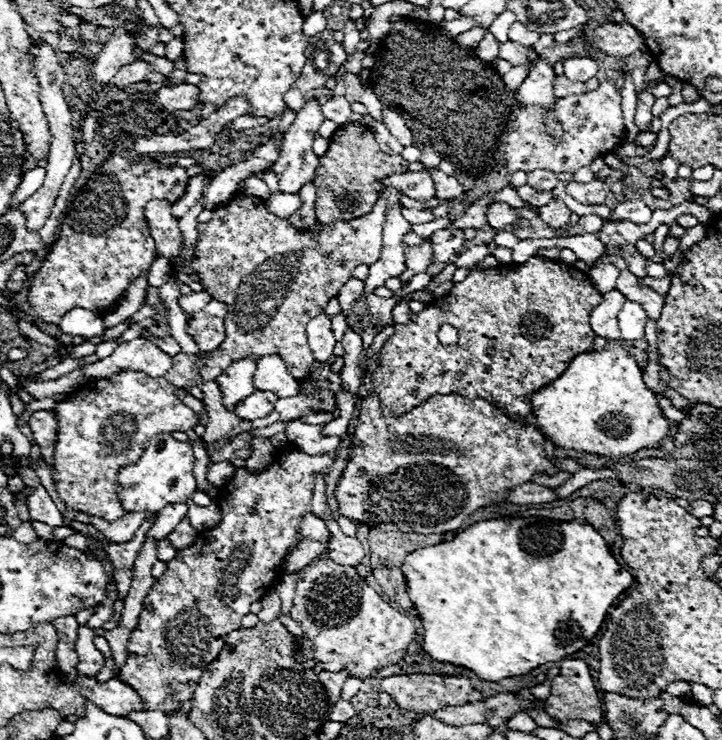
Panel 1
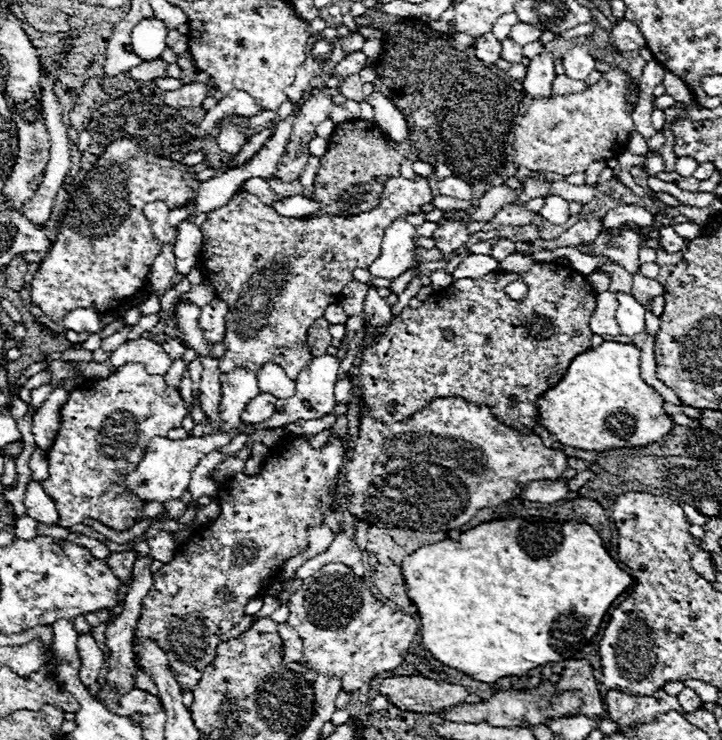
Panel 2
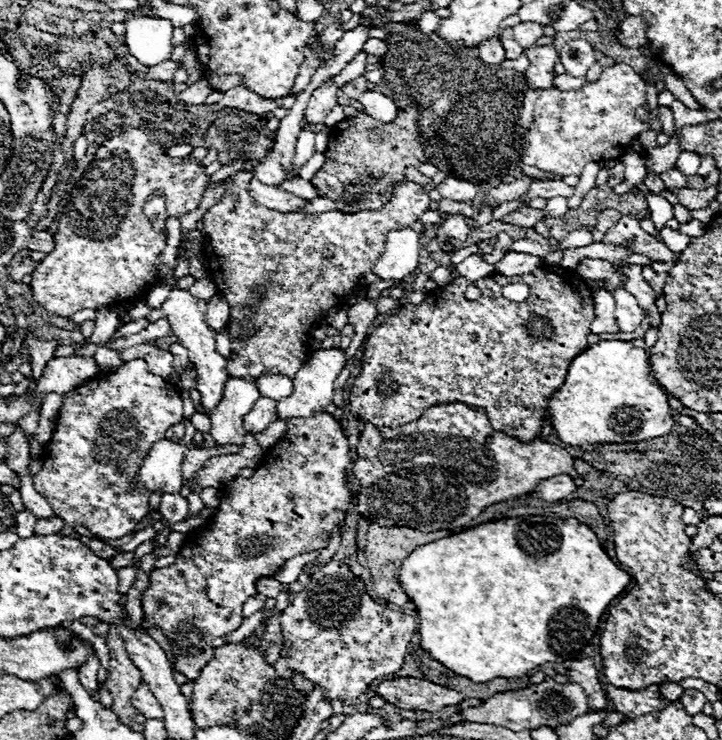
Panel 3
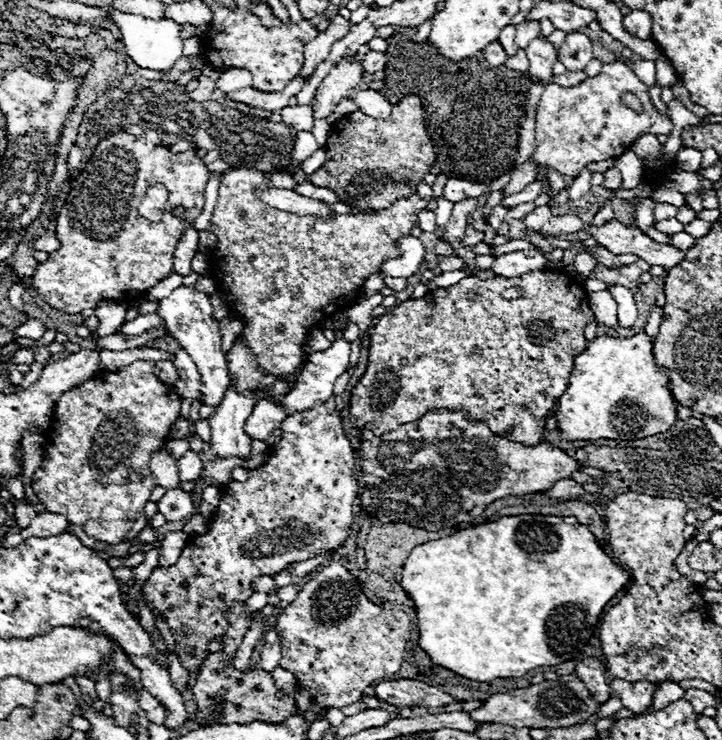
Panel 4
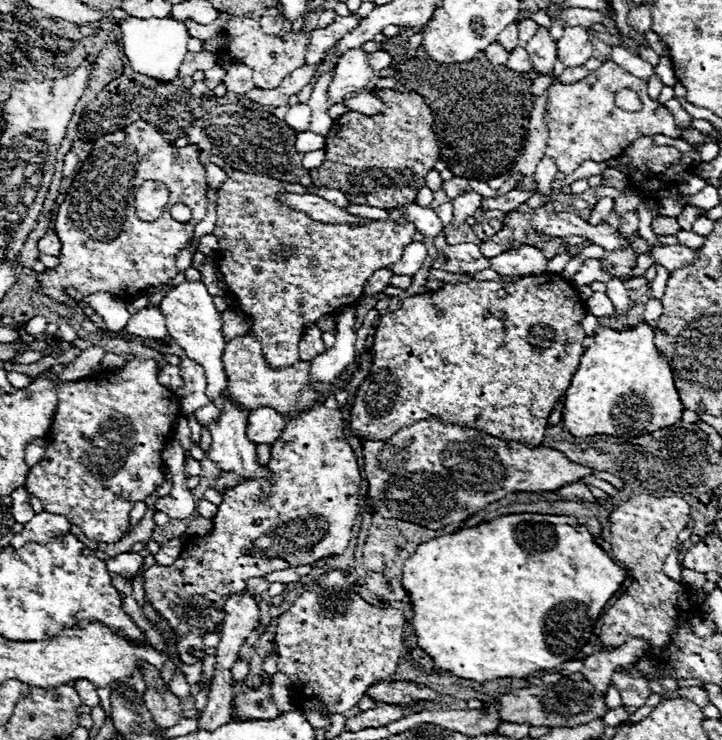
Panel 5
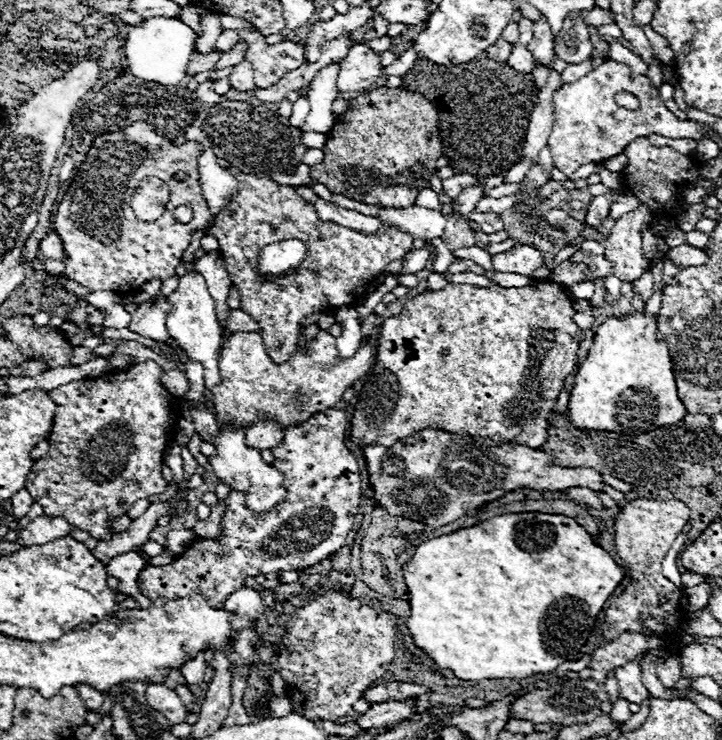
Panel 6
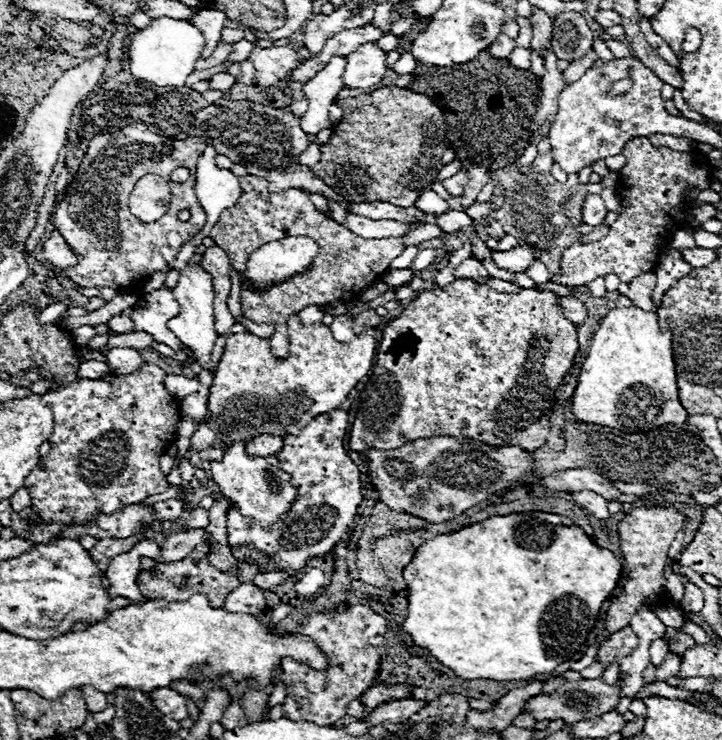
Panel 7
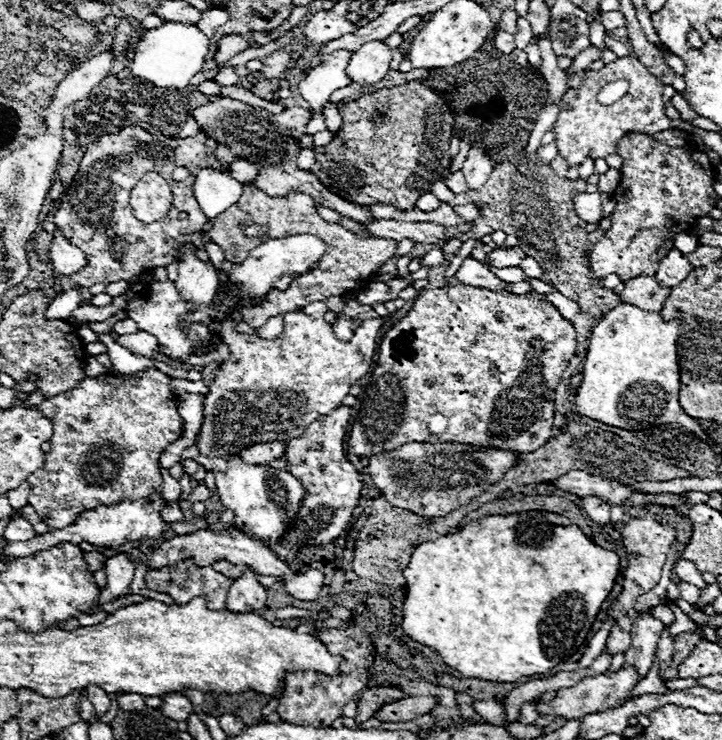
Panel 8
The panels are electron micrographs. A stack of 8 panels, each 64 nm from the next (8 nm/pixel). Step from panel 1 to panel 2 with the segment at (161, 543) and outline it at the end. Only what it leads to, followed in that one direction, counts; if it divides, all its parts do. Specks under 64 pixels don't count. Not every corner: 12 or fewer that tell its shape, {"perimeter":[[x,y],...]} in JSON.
{"perimeter":[[161,531],[147,541],[150,555],[168,563],[177,545],[170,533]]}

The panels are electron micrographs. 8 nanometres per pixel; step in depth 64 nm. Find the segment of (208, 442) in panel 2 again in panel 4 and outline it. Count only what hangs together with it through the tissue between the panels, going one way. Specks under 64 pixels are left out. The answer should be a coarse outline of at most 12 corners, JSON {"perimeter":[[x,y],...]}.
{"perimeter":[[162,450],[154,452],[150,470],[156,484],[178,486],[178,466]]}

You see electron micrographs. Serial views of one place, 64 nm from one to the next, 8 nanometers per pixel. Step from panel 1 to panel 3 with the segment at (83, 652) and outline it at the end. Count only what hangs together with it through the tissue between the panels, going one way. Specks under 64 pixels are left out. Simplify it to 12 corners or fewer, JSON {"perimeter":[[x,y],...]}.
{"perimeter":[[90,656],[78,670],[82,686],[90,694],[98,690],[98,658]]}

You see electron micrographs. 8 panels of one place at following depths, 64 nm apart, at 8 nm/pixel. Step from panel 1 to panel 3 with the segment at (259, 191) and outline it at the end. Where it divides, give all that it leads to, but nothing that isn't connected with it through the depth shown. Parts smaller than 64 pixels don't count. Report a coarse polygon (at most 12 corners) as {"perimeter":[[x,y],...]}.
{"perimeter":[[260,180],[250,182],[250,194],[262,206],[294,212],[306,200]]}

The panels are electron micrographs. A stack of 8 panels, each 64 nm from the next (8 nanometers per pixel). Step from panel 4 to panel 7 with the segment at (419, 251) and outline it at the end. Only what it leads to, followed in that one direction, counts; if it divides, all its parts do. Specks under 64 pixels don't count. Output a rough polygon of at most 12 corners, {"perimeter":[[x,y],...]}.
{"perimeter":[[434,248],[418,252],[412,268],[424,268],[438,262],[438,252]]}

